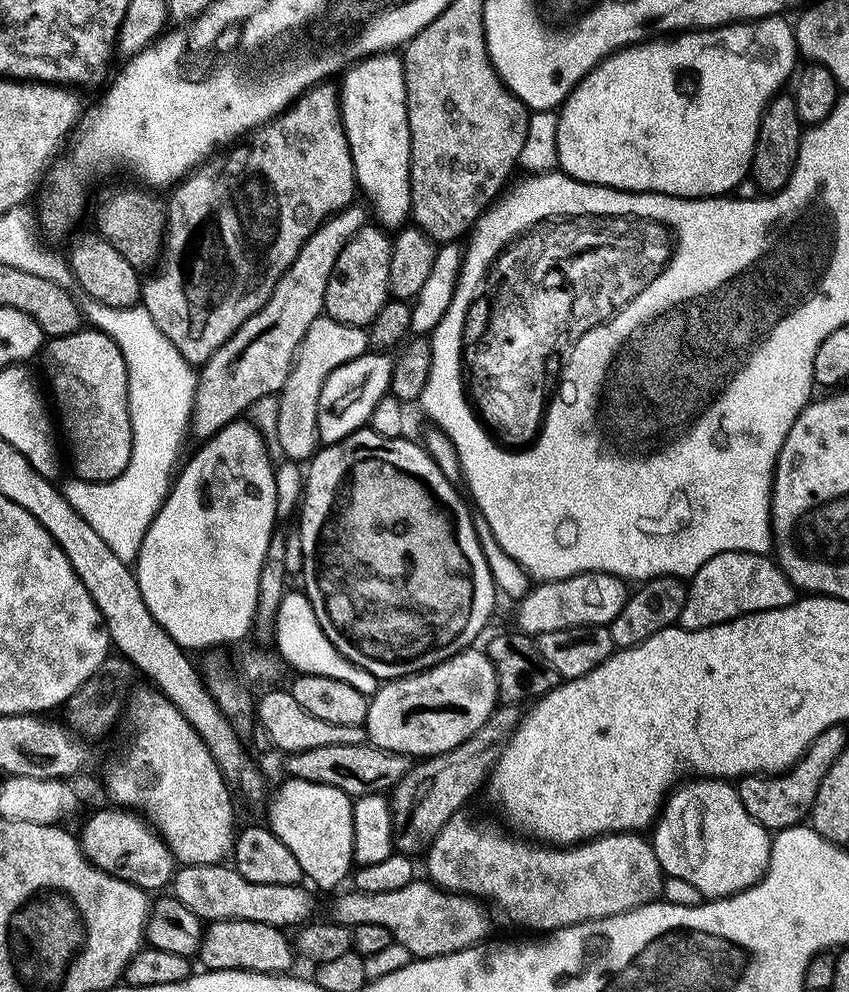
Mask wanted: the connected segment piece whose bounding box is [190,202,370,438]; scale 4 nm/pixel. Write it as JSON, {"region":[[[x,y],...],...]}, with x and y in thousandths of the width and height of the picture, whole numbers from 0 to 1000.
{"region":[[[423,205],[411,206],[373,230],[356,252],[351,252],[344,267],[330,277],[316,303],[240,364],[231,380],[231,402],[226,405],[224,420],[224,428],[236,442],[251,440],[273,424],[284,422],[296,407],[333,395],[360,333],[365,333],[367,326],[382,315],[384,284],[389,284],[393,264],[398,264],[398,256],[410,241],[430,229],[432,222],[429,221],[435,221],[435,211]]]}

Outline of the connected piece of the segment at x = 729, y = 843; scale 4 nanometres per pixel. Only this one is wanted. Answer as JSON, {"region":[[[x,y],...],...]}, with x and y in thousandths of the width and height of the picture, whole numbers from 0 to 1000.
{"region":[[[815,784],[807,794],[797,793],[786,803],[770,831],[773,840],[766,843],[768,856],[783,884],[793,883],[814,889],[829,905],[852,905],[879,898],[900,884],[909,860],[906,836],[883,825],[879,813],[874,813],[870,797],[857,790],[861,789],[853,784]]]}

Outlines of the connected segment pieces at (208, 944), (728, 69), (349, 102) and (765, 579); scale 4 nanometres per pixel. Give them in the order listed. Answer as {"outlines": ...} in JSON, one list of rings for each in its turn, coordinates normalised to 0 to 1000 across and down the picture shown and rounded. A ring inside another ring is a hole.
{"outlines":[[[[251,927],[241,934],[238,953],[239,975],[260,980],[319,980],[339,982],[345,979],[346,952],[333,944],[331,936],[313,929],[289,927]]],[[[922,15],[901,16],[889,20],[879,20],[865,24],[850,24],[846,28],[828,30],[807,30],[790,38],[768,38],[762,42],[746,44],[722,52],[708,60],[697,72],[691,73],[683,84],[674,90],[657,116],[657,169],[658,172],[691,185],[713,185],[720,190],[730,190],[734,194],[774,194],[786,198],[802,198],[809,202],[848,200],[861,190],[867,190],[882,176],[886,168],[886,156],[890,150],[890,140],[895,134],[895,120],[910,97],[939,72],[940,49],[938,33],[932,23],[923,21]]],[[[449,54],[446,56],[433,56],[431,59],[415,66],[404,74],[405,82],[398,85],[398,96],[400,98],[400,117],[405,120],[405,134],[412,147],[415,162],[419,164],[419,183],[423,193],[429,194],[428,201],[436,207],[436,214],[439,219],[444,218],[446,225],[453,231],[463,232],[477,221],[482,221],[485,213],[485,140],[483,139],[483,127],[481,126],[481,104],[478,104],[478,87],[476,86],[476,61],[466,54]]],[[[852,556],[836,563],[809,590],[810,602],[800,623],[800,628],[807,633],[835,633],[839,629],[852,629],[883,617],[900,617],[903,613],[923,613],[935,604],[935,590],[923,580],[922,573],[913,564],[888,556]]]]}

